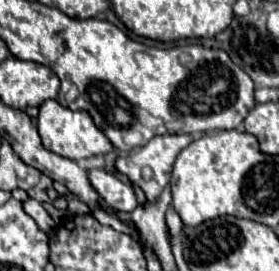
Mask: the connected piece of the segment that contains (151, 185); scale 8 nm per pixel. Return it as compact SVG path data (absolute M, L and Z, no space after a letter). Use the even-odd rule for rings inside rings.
M163 135L153 137L147 145L133 149L127 157L115 159L115 171L127 175L137 183L149 201L157 199L171 177L171 167L181 149L191 143L191 135ZM145 167L151 169L151 177L145 177Z

